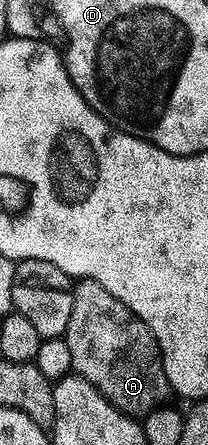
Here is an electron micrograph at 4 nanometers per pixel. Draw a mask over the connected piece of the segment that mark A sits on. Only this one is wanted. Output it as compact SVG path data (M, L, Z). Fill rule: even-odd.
M83 278L75 281L72 289L70 322L62 339L70 348L72 372L90 382L90 386L99 390L116 409L126 413L127 416L143 418L161 407L167 401L164 399L170 396L166 370L164 363L160 361L160 347L156 345L156 339L148 324L142 322L142 318L135 316L118 298L114 298L114 294L110 294L110 290L106 290L98 282Z

